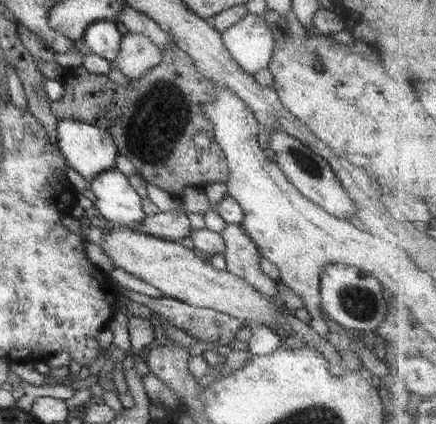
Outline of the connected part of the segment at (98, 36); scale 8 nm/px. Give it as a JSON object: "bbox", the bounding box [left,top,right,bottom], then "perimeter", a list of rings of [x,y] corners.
{"bbox":[82,19,122,63],"perimeter":[[[104,19],[94,21],[86,27],[82,43],[86,52],[94,53],[112,63],[119,55],[122,37],[117,22]]]}

